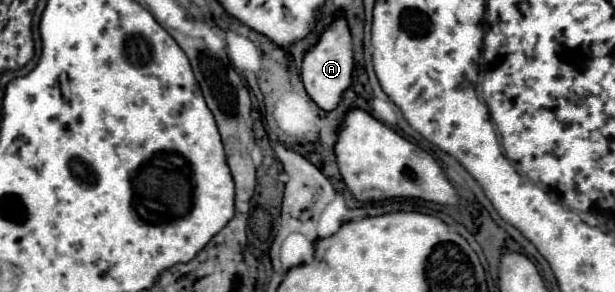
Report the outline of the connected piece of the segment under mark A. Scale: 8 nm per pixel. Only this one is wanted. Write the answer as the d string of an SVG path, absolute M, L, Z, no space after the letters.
M338 17L318 39L316 47L304 55L302 63L302 81L312 97L312 101L324 109L334 111L344 95L344 91L352 83L352 71L354 71L354 51L352 51L352 37L346 21Z

